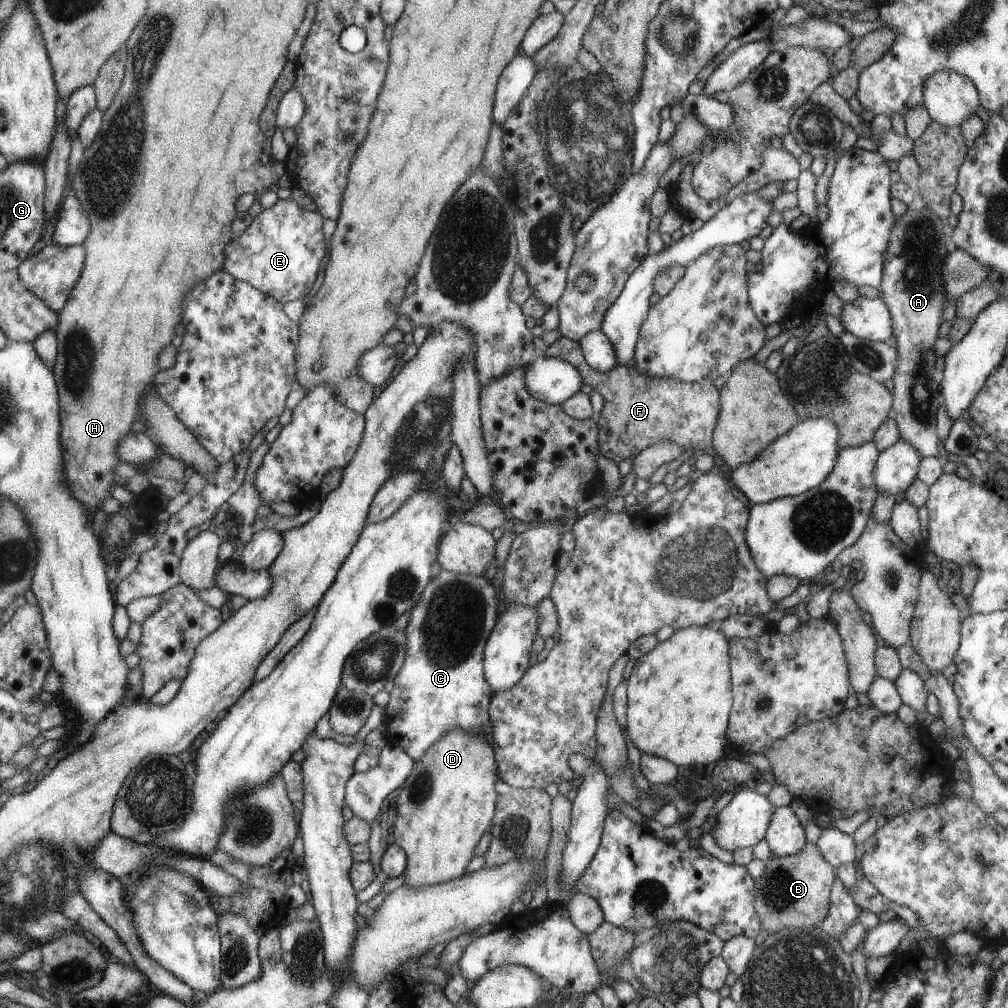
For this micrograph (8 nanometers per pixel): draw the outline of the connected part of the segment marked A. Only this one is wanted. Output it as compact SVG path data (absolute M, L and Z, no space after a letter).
M907 208L891 230L883 279L877 288L890 311L897 340L897 366L890 378L893 383L890 416L896 422L899 439L909 441L918 450L920 458L935 457L941 467L950 456L942 443L937 442L937 410L942 403L938 393L941 372L933 372L936 358L933 358L931 344L937 338L941 308L945 306L940 272L947 250L951 250L951 246L945 244L941 219L931 212Z

